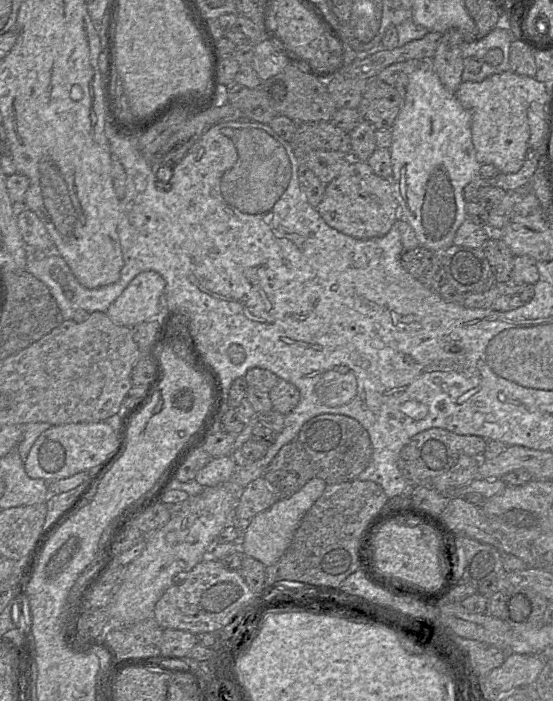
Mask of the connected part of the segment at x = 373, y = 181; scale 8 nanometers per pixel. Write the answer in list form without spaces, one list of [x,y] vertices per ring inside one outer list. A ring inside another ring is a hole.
[[[350,158],[343,172],[326,185],[323,199],[316,209],[330,227],[357,239],[382,237],[399,218],[399,204],[394,197],[391,179],[377,176],[367,162]]]

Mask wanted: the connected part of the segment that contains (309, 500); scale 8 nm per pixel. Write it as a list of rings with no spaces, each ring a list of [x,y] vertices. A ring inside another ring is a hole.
[[[314,477],[291,497],[277,500],[268,509],[256,514],[243,533],[242,539],[239,540],[239,550],[245,556],[260,561],[266,567],[275,564],[289,547],[304,516],[322,495],[326,486],[327,483],[323,479]]]

